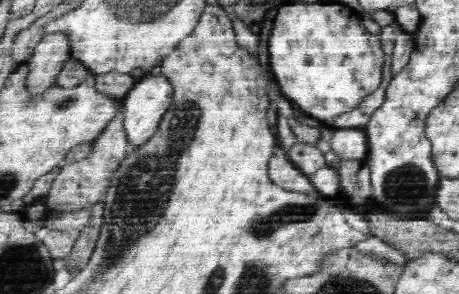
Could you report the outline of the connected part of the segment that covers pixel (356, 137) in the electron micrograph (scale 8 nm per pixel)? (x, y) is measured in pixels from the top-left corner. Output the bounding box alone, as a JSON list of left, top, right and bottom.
[330,128,369,160]

